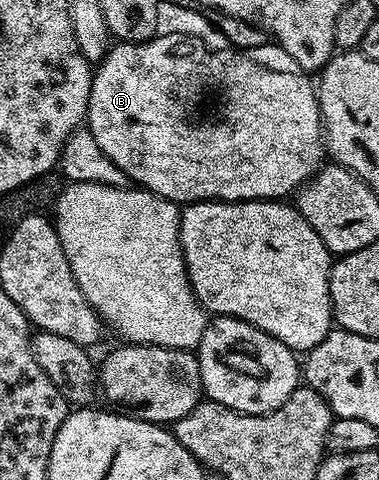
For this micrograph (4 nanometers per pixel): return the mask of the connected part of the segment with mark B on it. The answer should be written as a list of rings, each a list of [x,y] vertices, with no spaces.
[[[167,33],[156,35],[149,41],[136,41],[134,43],[119,43],[108,49],[106,57],[98,62],[97,68],[94,70],[91,78],[91,94],[89,95],[89,107],[87,108],[86,128],[90,129],[93,139],[97,139],[97,147],[101,147],[101,151],[105,151],[105,155],[109,155],[109,159],[113,159],[113,163],[117,163],[117,167],[121,167],[121,171],[125,171],[125,175],[136,186],[149,190],[150,193],[156,193],[158,197],[164,197],[176,203],[190,203],[193,201],[273,201],[276,199],[287,199],[296,191],[302,189],[306,181],[311,180],[325,164],[325,138],[323,135],[323,117],[319,113],[319,94],[313,81],[310,81],[308,74],[303,71],[294,71],[283,69],[266,69],[263,65],[258,65],[255,61],[250,61],[243,53],[234,53],[231,49],[219,49],[214,53],[209,46],[203,41],[198,41],[195,37],[178,37],[175,33]]]

